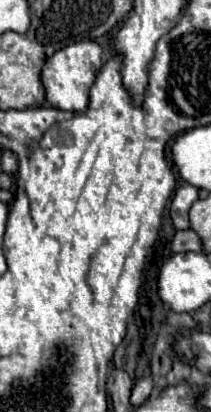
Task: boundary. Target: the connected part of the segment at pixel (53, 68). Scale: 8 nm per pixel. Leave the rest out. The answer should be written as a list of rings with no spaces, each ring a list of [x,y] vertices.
[[[93,40],[76,42],[58,50],[52,58],[46,60],[42,70],[46,100],[58,110],[84,112],[90,102],[90,88],[94,86],[100,68],[102,68],[102,48]]]

